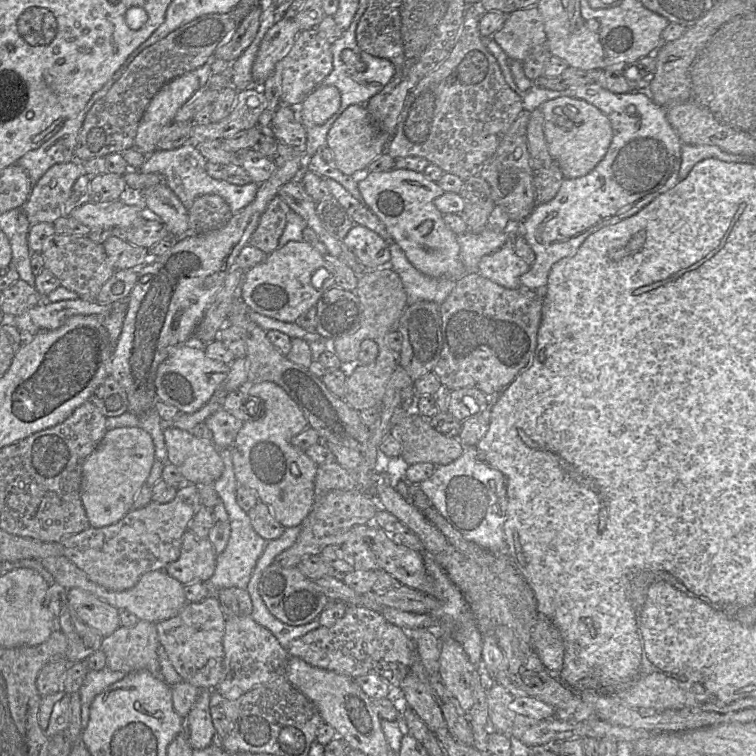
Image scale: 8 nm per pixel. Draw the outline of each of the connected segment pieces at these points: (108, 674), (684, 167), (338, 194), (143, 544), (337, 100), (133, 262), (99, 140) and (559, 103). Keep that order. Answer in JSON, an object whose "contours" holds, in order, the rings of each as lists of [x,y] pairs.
{"contours":[[[[105,667],[99,671],[89,670],[79,689],[81,699],[81,727],[87,727],[90,717],[90,707],[94,698],[111,684],[127,675],[122,671],[112,671]]],[[[682,143],[681,146],[681,164],[679,168],[679,181],[685,179],[691,169],[700,161],[708,158],[714,158],[725,162],[740,162],[755,164],[752,157],[735,155],[723,151],[713,145],[690,145]]],[[[325,177],[324,181],[329,188],[330,194],[343,206],[356,225],[365,226],[376,232],[386,243],[394,241],[385,225],[367,206],[360,203],[335,180]]],[[[183,482],[177,488],[174,499],[168,503],[159,504],[152,501],[143,508],[131,509],[115,524],[102,528],[89,527],[78,534],[62,539],[60,544],[63,556],[84,571],[89,580],[111,591],[128,590],[136,585],[143,574],[154,570],[164,570],[169,563],[178,559],[183,534],[201,505],[197,485]]],[[[320,85],[300,104],[303,122],[324,124],[341,105],[341,94],[335,86]]],[[[111,235],[102,244],[115,271],[147,263],[148,249],[133,245],[116,235]]],[[[236,9],[224,14],[203,15],[172,31],[163,39],[144,49],[128,66],[120,79],[114,83],[108,93],[98,100],[88,111],[78,133],[77,144],[74,149],[74,160],[85,162],[92,158],[105,157],[112,153],[123,153],[134,147],[134,139],[139,123],[151,99],[171,80],[211,62],[216,49],[225,43],[225,38],[233,33],[243,19]]],[[[559,97],[540,106],[548,151],[565,179],[582,177],[603,159],[610,146],[613,130],[610,120],[597,107],[582,99]]]]}

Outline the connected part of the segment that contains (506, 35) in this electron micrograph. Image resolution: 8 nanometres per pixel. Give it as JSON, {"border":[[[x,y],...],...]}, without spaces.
{"border":[[[537,5],[508,14],[503,26],[493,34],[492,38],[498,43],[509,59],[523,62],[534,48],[546,44],[543,18]]]}

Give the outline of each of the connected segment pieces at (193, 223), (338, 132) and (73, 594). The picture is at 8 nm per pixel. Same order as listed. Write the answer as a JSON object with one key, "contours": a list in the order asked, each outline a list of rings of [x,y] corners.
{"contours":[[[[219,195],[198,196],[188,211],[188,234],[201,234],[222,227],[232,217],[228,203]]],[[[355,104],[349,106],[335,121],[328,132],[326,145],[333,153],[337,169],[352,176],[357,171],[366,170],[371,162],[386,152],[391,138],[373,123],[365,105]]],[[[80,588],[67,592],[68,606],[76,616],[103,637],[111,635],[120,627],[119,610],[95,595]]]]}

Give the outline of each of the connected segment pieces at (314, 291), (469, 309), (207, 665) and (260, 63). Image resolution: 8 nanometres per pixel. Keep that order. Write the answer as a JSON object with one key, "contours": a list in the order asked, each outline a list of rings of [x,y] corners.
{"contours":[[[[290,241],[267,255],[265,260],[245,271],[239,295],[253,311],[284,322],[295,322],[305,311],[314,307],[319,298],[334,286],[335,271],[323,256],[310,244]]],[[[479,273],[466,274],[440,305],[442,349],[432,372],[449,390],[472,387],[487,396],[502,392],[532,362],[543,300],[529,288],[508,289]]],[[[215,594],[200,602],[187,603],[178,615],[157,622],[160,645],[183,681],[199,689],[215,689],[223,674],[225,617]]],[[[282,19],[268,30],[252,66],[255,85],[264,85],[276,63],[288,54],[300,32],[293,19]]]]}

